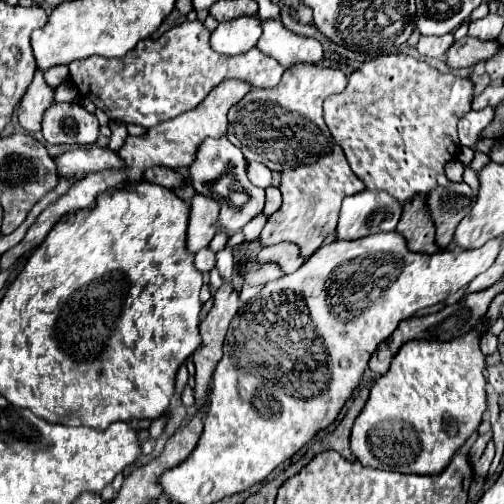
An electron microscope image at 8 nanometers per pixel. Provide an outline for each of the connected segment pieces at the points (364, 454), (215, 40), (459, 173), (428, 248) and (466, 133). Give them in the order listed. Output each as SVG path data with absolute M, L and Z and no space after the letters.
M469 332L449 342L437 340L411 340L405 342L395 354L391 368L381 374L371 396L353 424L353 454L363 466L381 470L399 470L413 474L439 474L451 462L453 454L477 430L487 410L485 394L485 356L479 350L479 336Z
M257 16L233 18L231 22L221 22L211 34L211 48L219 54L235 56L251 50L261 38L261 22Z
M453 158L449 164L447 164L447 180L449 182L461 182L463 180L463 164L457 160L457 158Z
M417 194L403 204L403 214L397 224L397 232L405 236L407 246L413 252L437 252L435 226L427 206L427 194Z
M483 108L479 112L471 110L459 120L459 140L463 146L473 146L479 140L481 130L493 120L493 108Z

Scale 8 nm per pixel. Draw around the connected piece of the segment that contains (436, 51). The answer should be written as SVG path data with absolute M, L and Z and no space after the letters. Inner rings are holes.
M453 34L447 36L421 36L417 50L423 56L431 56L431 58L443 58L445 50L453 44Z

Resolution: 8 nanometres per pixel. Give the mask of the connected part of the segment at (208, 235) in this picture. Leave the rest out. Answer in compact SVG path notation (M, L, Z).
M197 194L189 206L189 226L187 226L187 250L199 252L217 234L215 222L219 216L219 202L209 196Z

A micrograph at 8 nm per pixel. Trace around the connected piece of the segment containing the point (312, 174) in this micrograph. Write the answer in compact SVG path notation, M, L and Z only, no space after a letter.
M339 146L333 148L333 152L325 158L321 158L315 164L299 166L295 170L283 170L283 180L279 186L283 194L281 208L269 216L269 222L265 224L259 242L263 246L279 244L279 242L295 242L301 250L301 258L307 260L315 248L323 244L323 240L335 232L337 216L341 202L347 194L363 192L363 182L353 174L343 150Z

